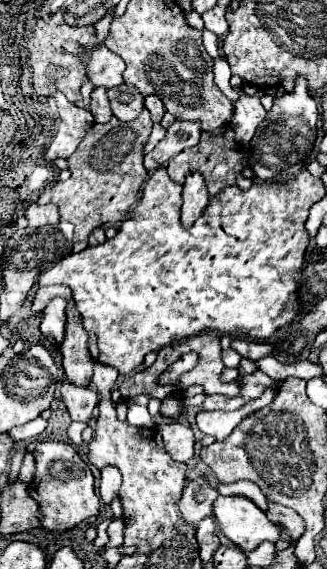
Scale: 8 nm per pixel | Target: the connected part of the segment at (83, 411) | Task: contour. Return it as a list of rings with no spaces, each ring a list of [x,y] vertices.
[[[64,380],[62,382],[62,400],[66,402],[72,420],[88,422],[92,418],[94,406],[98,404],[98,394],[89,387],[80,388],[68,380]]]

